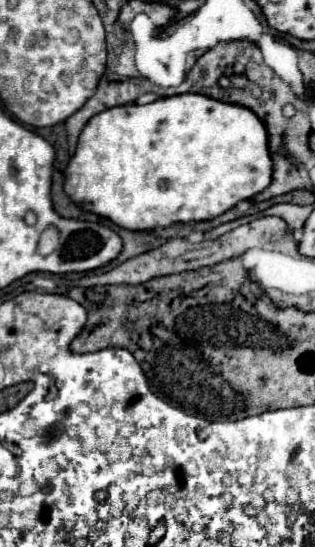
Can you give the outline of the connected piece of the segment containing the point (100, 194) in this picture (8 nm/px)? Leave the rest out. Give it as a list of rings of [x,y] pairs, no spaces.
[[[179,94],[179,96],[159,98],[159,100],[155,100],[151,104],[143,104],[143,106],[139,106],[139,104],[113,106],[113,108],[107,108],[107,110],[95,114],[83,128],[83,132],[77,140],[75,154],[65,168],[63,190],[81,210],[97,214],[101,218],[107,218],[125,230],[157,230],[157,228],[167,228],[171,224],[187,224],[187,222],[201,222],[201,220],[217,218],[219,214],[233,208],[237,202],[249,200],[251,196],[263,192],[269,186],[269,182],[271,182],[271,156],[269,156],[269,148],[267,148],[267,130],[265,130],[263,122],[249,108],[225,104],[225,102],[207,98],[203,94]]]

